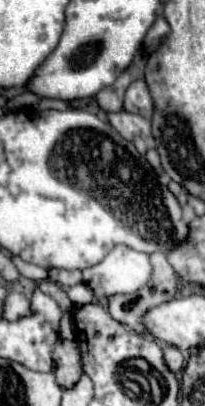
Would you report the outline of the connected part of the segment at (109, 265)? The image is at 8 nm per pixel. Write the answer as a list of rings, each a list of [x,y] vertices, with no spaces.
[[[115,246],[99,264],[83,270],[83,282],[93,290],[95,298],[135,292],[149,276],[149,256],[129,246]]]

